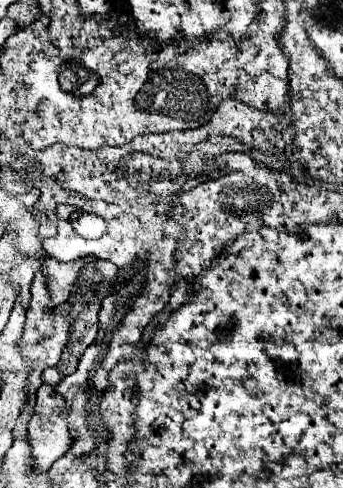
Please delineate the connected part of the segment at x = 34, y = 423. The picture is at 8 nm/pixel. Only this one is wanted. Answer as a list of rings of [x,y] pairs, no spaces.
[[[44,384],[38,388],[36,392],[36,412],[30,420],[30,428],[28,428],[28,442],[30,442],[30,454],[34,456],[34,472],[46,472],[60,456],[66,454],[66,450],[70,448],[70,432],[68,432],[68,424],[64,418],[64,410],[68,408],[68,404],[64,402],[64,398],[60,398],[52,386]]]

